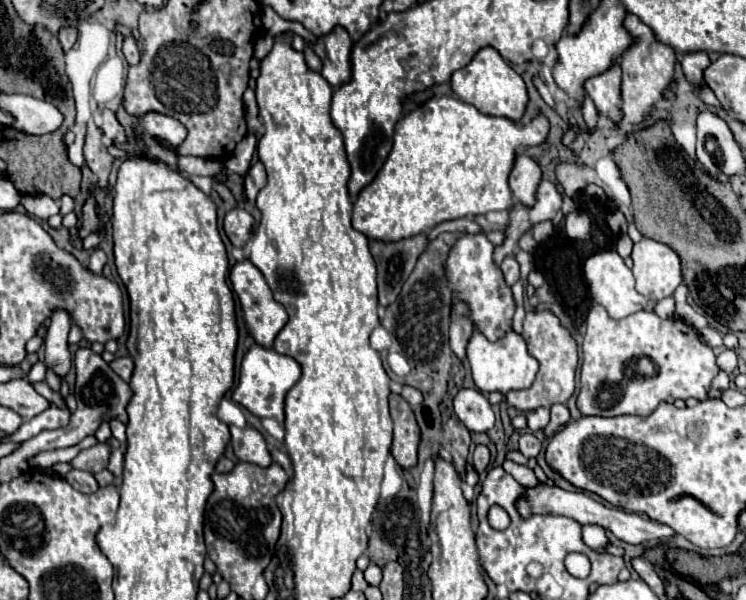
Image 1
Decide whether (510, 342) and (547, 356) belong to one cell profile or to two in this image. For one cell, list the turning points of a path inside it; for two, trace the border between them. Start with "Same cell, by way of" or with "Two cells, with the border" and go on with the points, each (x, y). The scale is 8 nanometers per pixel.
Two cells, with the border (504, 396), (509, 391), (530, 387), (539, 372), (539, 362), (529, 353), (528, 339), (525, 339), (522, 333)

